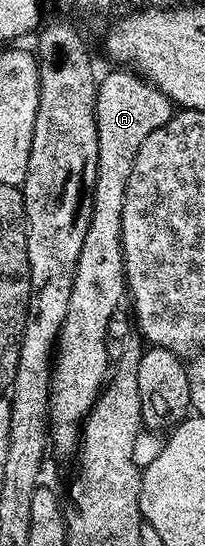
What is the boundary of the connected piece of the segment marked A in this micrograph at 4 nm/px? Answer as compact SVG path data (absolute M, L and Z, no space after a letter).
M112 68L108 75L99 79L96 88L96 127L98 128L98 164L96 165L96 183L92 189L92 215L90 216L90 224L86 228L86 238L82 240L82 252L78 256L78 264L74 272L74 284L70 292L70 308L66 308L66 320L60 326L60 334L58 337L58 349L54 354L54 369L50 379L50 393L48 395L48 421L50 423L50 450L54 455L57 454L60 458L71 459L73 455L80 449L80 436L82 433L82 423L87 418L88 413L92 411L93 404L99 398L102 387L105 385L106 379L110 374L110 359L108 357L108 325L110 324L110 316L117 313L121 309L120 301L125 301L126 298L126 279L124 276L124 245L120 237L122 236L122 204L126 200L126 188L130 180L130 172L134 168L134 160L138 148L142 148L142 140L146 140L146 136L150 136L150 132L154 132L158 128L162 128L162 124L166 124L174 113L174 103L170 101L159 90L157 86L152 86L141 78L139 74L133 72L128 68Z

